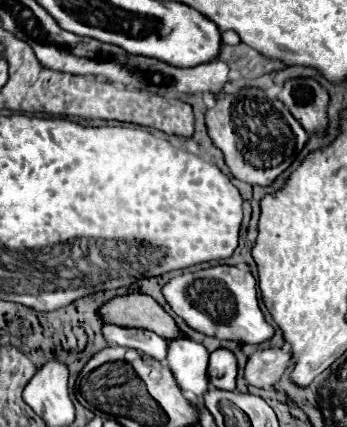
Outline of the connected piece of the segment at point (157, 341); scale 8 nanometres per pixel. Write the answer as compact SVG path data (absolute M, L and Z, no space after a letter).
M106 325L102 329L108 345L120 345L120 347L128 347L128 349L136 349L142 351L154 359L158 359L160 363L166 363L166 355L168 355L168 339L152 333L152 331L144 331L144 329L126 329L126 327L118 327L118 325Z

